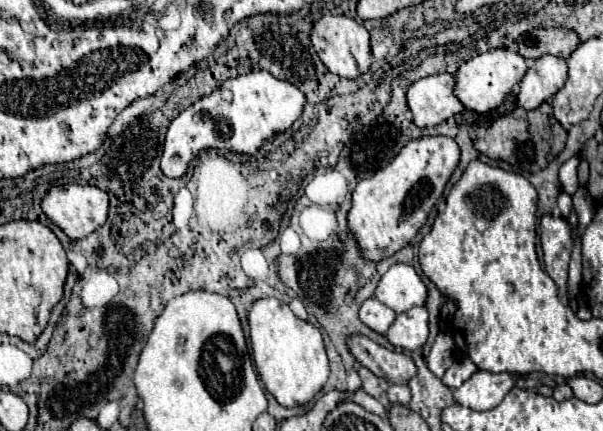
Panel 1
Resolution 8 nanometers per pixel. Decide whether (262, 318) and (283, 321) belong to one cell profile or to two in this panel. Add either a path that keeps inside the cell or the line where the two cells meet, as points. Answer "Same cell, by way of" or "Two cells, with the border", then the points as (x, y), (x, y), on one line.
Same cell, by way of (272, 323)

